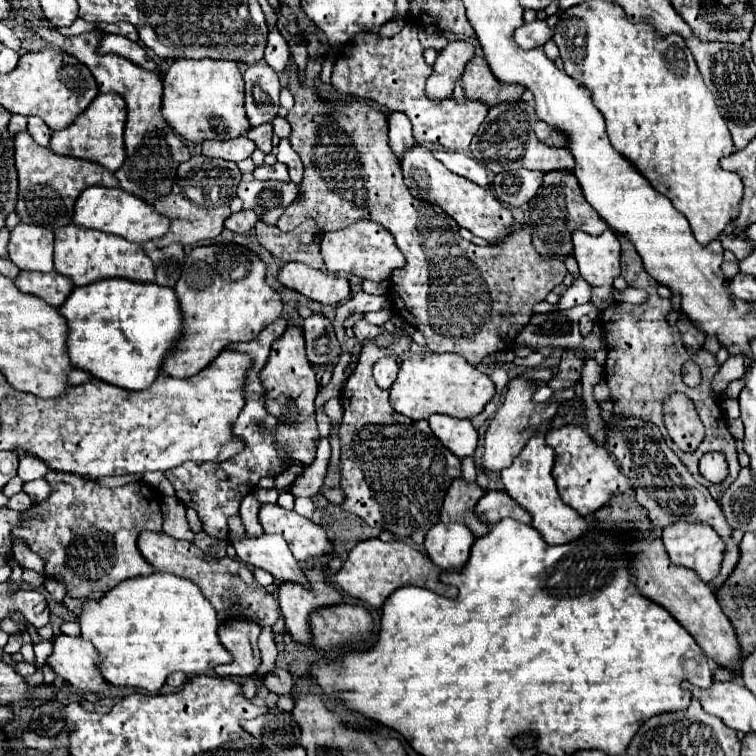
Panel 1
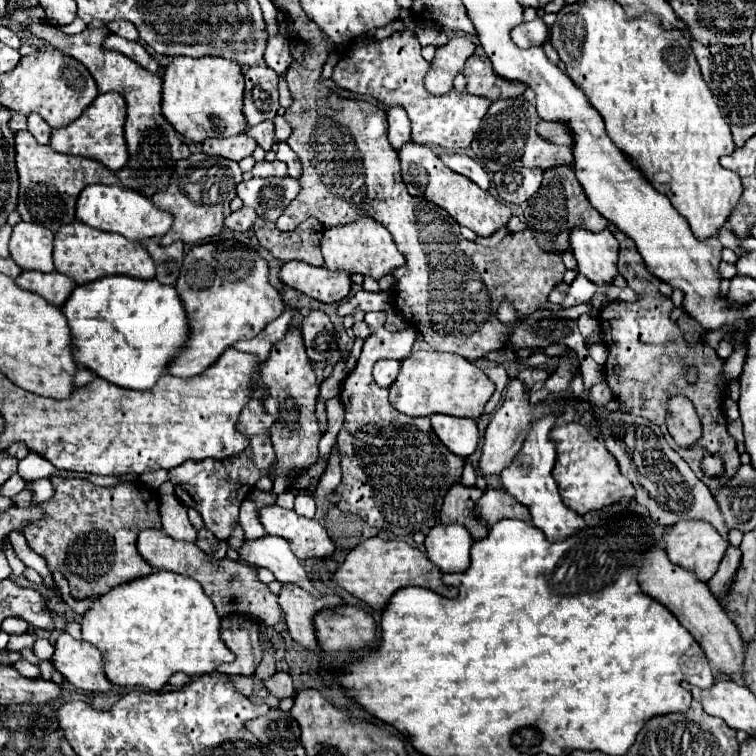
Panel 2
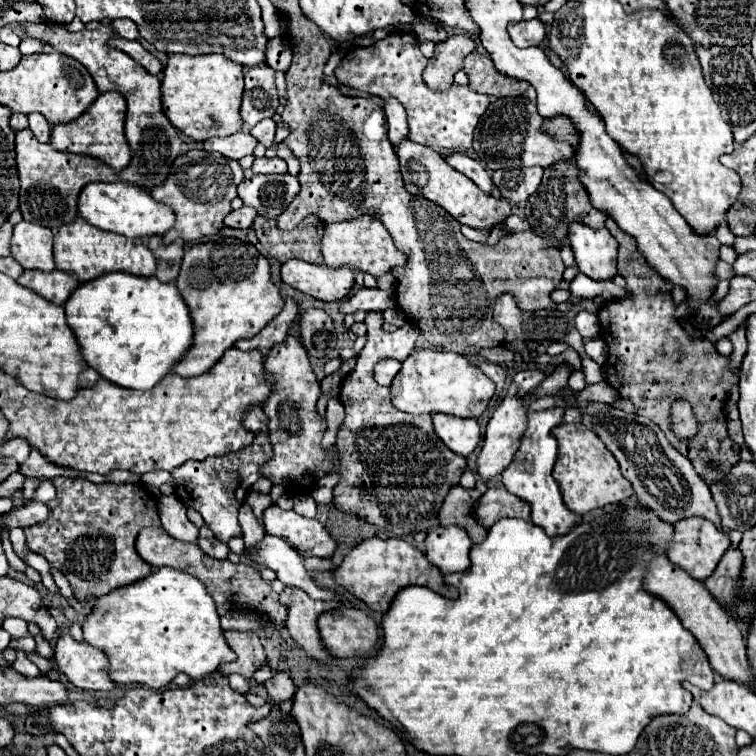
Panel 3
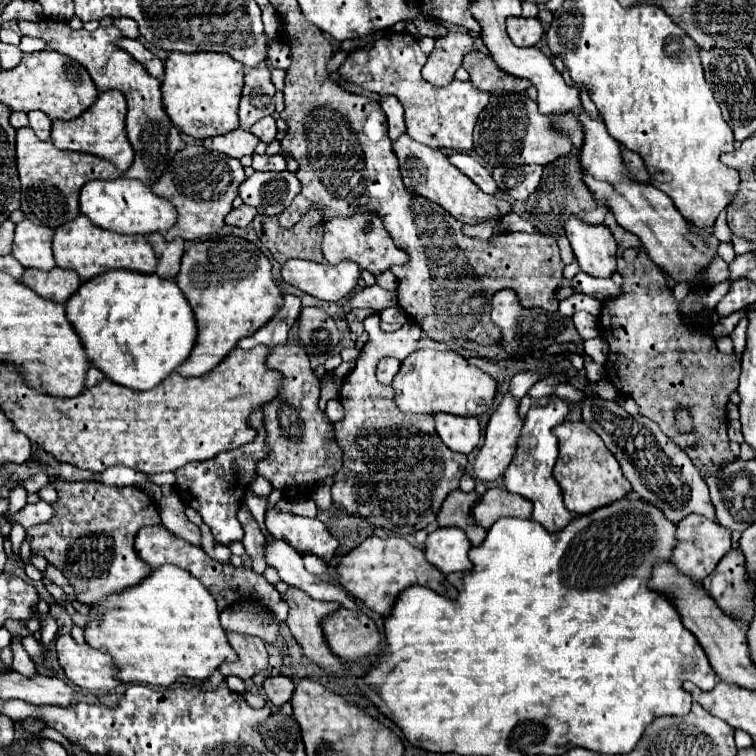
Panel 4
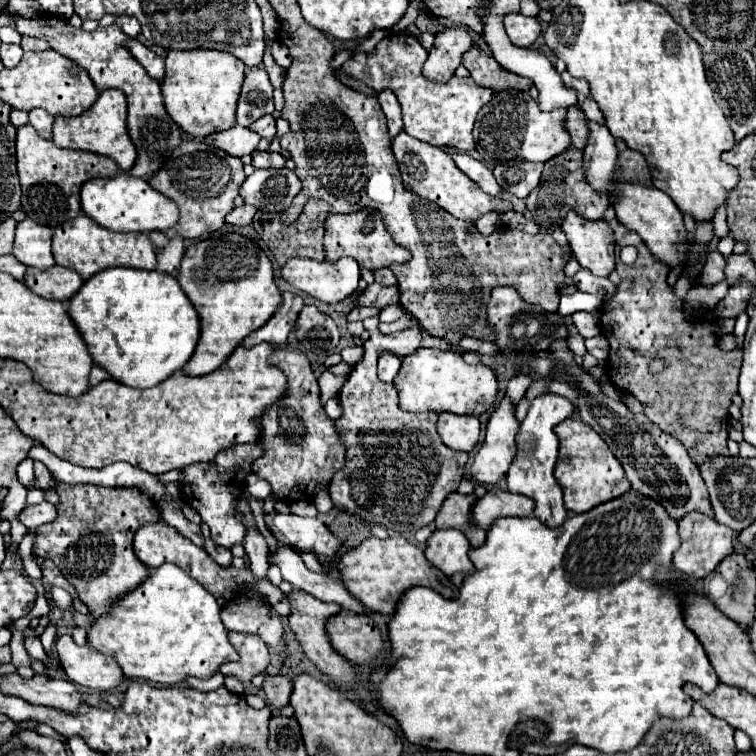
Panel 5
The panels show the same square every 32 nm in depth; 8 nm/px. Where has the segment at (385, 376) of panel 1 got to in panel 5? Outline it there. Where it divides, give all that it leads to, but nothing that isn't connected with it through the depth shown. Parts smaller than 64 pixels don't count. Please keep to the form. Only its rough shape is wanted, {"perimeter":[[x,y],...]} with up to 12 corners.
{"perimeter":[[382,354],[378,360],[378,378],[392,382],[400,370],[400,358]]}

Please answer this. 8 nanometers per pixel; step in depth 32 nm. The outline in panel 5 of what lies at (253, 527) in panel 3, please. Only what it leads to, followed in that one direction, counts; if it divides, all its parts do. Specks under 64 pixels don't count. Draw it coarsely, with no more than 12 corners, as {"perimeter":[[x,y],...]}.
{"perimeter":[[246,528],[244,548],[256,578],[268,572],[268,544],[258,528]]}

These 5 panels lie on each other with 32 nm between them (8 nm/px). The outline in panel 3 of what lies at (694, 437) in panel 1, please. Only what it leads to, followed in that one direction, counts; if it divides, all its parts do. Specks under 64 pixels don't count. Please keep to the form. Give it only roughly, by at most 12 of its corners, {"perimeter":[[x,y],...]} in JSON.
{"perimeter":[[686,400],[672,402],[670,428],[678,440],[698,434],[698,422]]}

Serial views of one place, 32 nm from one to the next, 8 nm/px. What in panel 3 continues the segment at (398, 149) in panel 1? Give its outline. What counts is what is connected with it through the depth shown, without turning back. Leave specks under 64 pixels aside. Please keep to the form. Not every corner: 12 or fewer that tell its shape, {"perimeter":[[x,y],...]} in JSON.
{"perimeter":[[386,102],[390,142],[408,138],[408,120],[400,102]]}

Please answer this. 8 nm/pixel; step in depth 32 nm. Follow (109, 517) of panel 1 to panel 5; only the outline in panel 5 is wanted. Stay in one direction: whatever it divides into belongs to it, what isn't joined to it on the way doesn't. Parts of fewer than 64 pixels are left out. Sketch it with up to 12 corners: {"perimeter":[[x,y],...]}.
{"perimeter":[[56,482],[30,530],[90,612],[148,578],[132,538],[158,522],[138,488]]}

